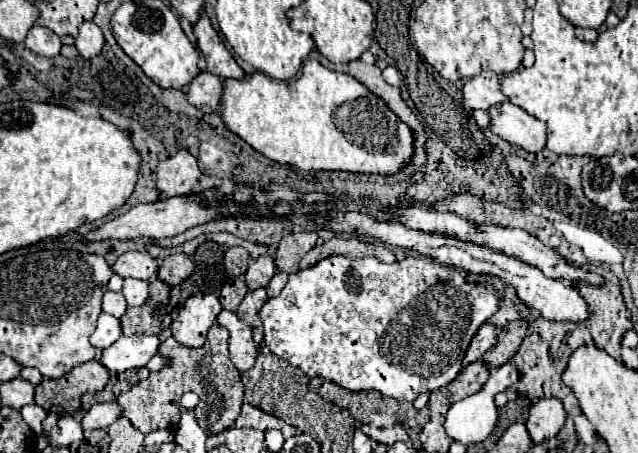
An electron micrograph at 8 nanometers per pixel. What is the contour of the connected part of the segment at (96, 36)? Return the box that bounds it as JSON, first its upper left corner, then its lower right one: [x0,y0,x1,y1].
[76,21,104,59]

